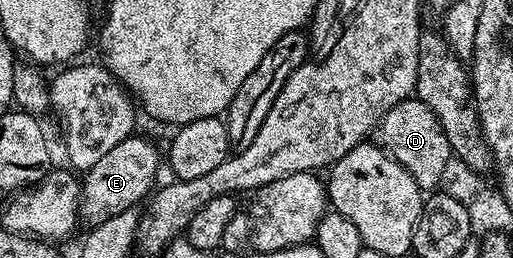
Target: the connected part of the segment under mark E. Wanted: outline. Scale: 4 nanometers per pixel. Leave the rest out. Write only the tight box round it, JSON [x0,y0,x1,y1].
[80,135,163,227]

